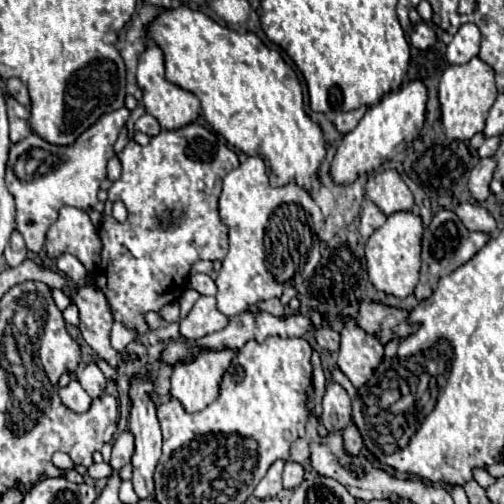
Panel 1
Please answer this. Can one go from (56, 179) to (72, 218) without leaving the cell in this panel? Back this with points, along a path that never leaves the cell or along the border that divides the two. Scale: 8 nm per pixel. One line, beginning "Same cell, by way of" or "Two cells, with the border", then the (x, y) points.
Two cells, with the border (44, 245), (44, 237), (46, 237), (47, 230), (49, 226), (53, 225), (53, 222), (57, 221), (62, 205), (87, 211)

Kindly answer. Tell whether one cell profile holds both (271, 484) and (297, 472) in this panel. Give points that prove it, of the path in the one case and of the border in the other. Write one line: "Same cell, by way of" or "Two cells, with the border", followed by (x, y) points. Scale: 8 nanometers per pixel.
Two cells, with the border (285, 461), (282, 475), (282, 483), (285, 491)

